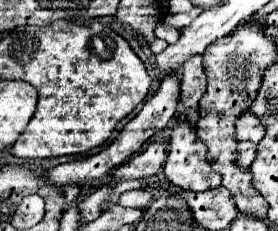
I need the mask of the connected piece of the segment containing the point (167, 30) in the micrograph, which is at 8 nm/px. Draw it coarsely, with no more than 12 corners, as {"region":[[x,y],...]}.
{"region":[[159,22],[155,36],[175,44],[181,32],[171,24]]}

